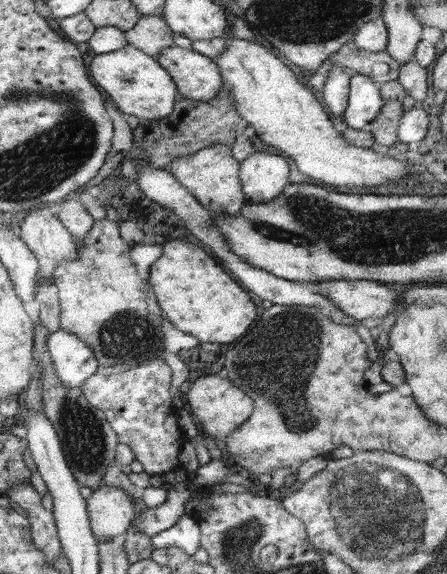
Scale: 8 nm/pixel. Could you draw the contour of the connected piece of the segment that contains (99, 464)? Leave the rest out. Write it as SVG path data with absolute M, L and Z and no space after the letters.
M36 321L35 349L42 352L38 371L42 372L43 377L43 405L46 416L52 421L62 440L62 447L73 474L87 488L98 490L106 484L104 475L115 463L116 447L120 443L118 434L110 425L107 415L100 408L91 405L80 388L69 389L61 383L47 351L46 341L50 333L39 323L40 321Z

